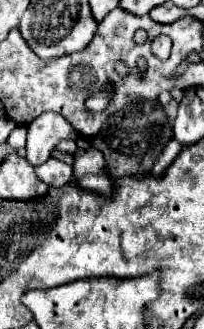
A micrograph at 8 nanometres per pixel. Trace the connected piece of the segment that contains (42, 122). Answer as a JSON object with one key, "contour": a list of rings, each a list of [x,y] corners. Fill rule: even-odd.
{"contour":[[[43,113],[27,125],[27,161],[41,165],[51,157],[51,151],[61,139],[77,139],[77,131],[57,113]]]}

